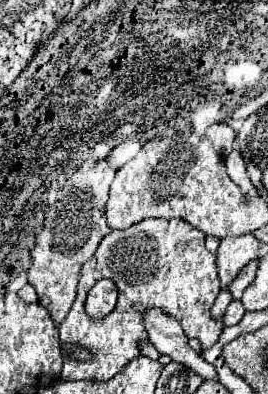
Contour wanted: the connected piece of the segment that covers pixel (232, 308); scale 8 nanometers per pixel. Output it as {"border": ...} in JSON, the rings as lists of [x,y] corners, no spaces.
{"border":[[[232,300],[230,306],[226,308],[226,314],[224,314],[224,326],[234,326],[242,320],[244,316],[244,308],[240,304],[240,300]]]}

